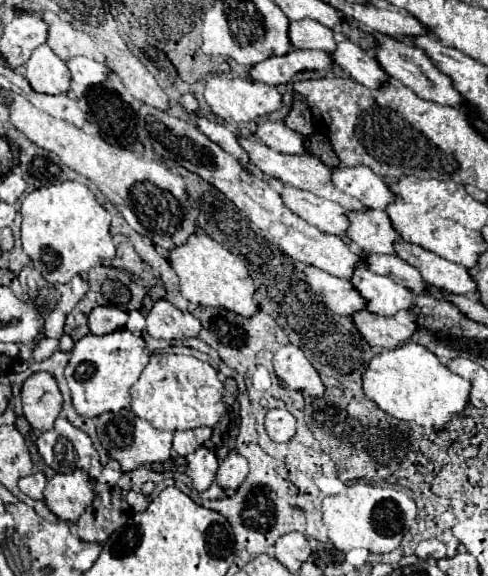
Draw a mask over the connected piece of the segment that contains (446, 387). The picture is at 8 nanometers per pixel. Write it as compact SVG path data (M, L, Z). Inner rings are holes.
M406 341L404 345L374 355L362 375L362 389L384 413L420 427L440 429L470 403L470 383L452 373L447 367L449 362L438 359L432 351L414 341Z

